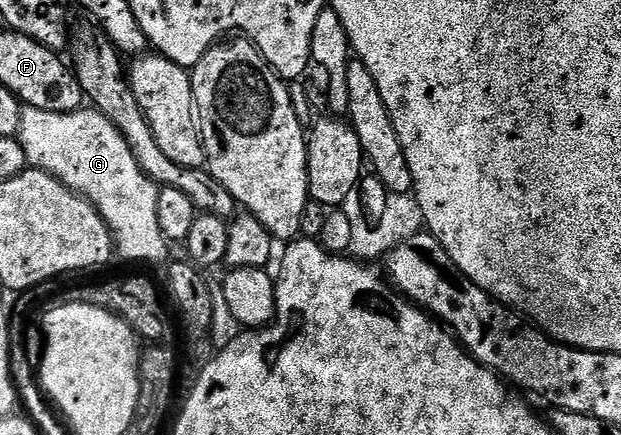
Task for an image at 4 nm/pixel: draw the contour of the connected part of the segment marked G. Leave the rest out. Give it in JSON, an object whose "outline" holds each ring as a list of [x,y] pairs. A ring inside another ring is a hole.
{"outline":[[[82,106],[77,112],[64,114],[23,107],[20,115],[16,139],[22,144],[27,165],[52,174],[64,186],[86,197],[110,227],[119,257],[147,260],[150,264],[165,258],[168,241],[156,219],[159,185],[140,170],[128,142],[104,114]]]}

